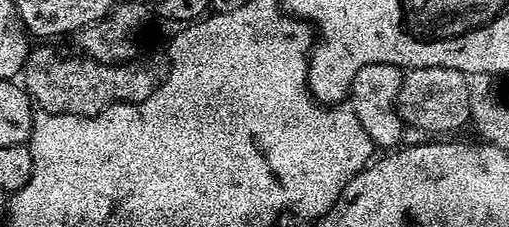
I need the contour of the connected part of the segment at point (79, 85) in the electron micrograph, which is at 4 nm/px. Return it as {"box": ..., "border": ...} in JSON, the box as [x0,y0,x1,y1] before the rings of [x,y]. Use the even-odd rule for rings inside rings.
{"box":[22,45,167,115],"border":[[[36,45],[24,62],[22,86],[41,112],[49,115],[97,115],[115,103],[141,103],[166,81],[167,54],[145,54],[131,63],[103,63],[97,59],[63,59],[52,45]]]}

